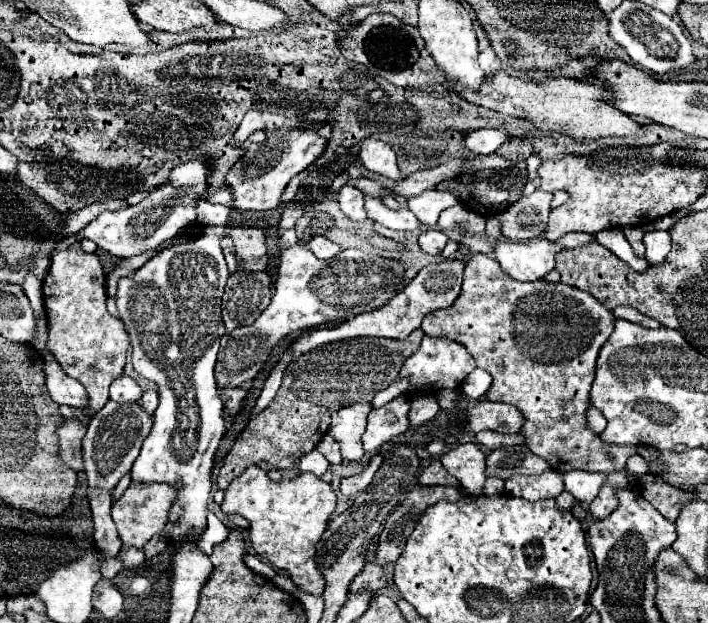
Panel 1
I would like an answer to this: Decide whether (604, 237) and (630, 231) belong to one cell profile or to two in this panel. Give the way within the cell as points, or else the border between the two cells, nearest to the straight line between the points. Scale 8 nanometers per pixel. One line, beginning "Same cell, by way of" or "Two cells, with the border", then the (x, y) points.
Two cells, with the border (623, 229), (625, 238), (627, 239), (627, 242), (629, 242), (629, 244), (633, 247), (635, 254), (637, 254), (639, 258), (645, 258)

